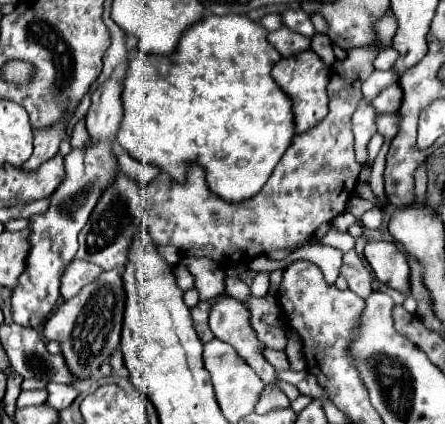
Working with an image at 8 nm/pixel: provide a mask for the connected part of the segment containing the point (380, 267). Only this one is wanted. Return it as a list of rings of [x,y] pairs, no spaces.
[[[368,242],[364,256],[382,284],[404,294],[410,292],[410,266],[394,242]]]

